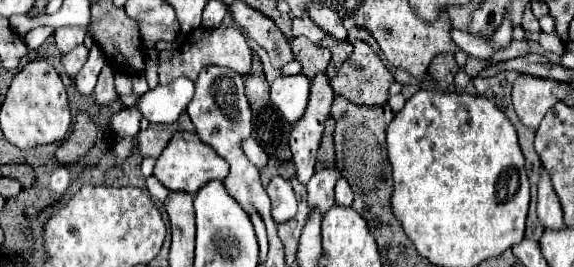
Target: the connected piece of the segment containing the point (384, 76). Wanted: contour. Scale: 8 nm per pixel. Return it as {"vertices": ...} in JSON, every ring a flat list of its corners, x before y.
{"vertices":[[355,42,353,54,341,64,339,72,329,80,335,94,341,94,343,98,355,102,355,104,367,104,367,106,381,106,389,98,389,86,395,82,393,74,385,68,381,58,371,50,365,42]]}

